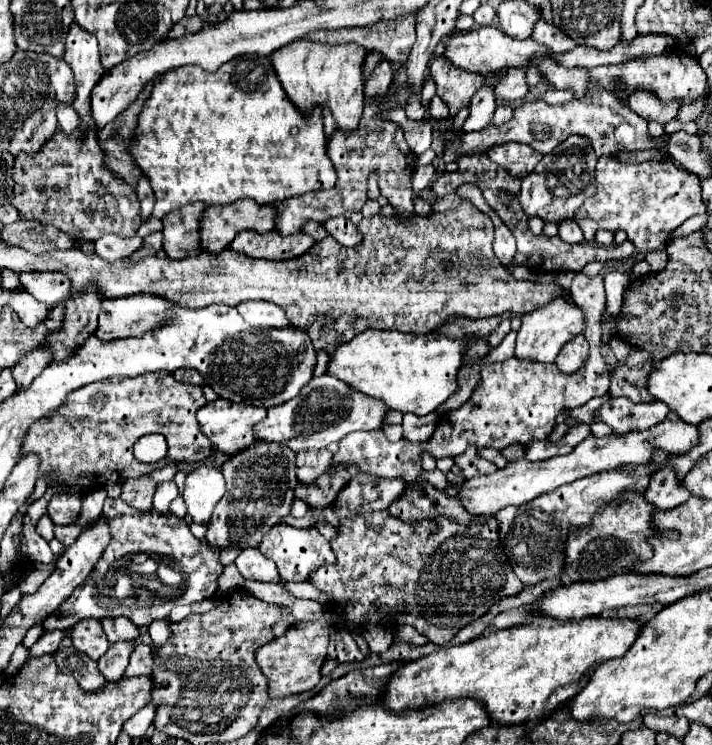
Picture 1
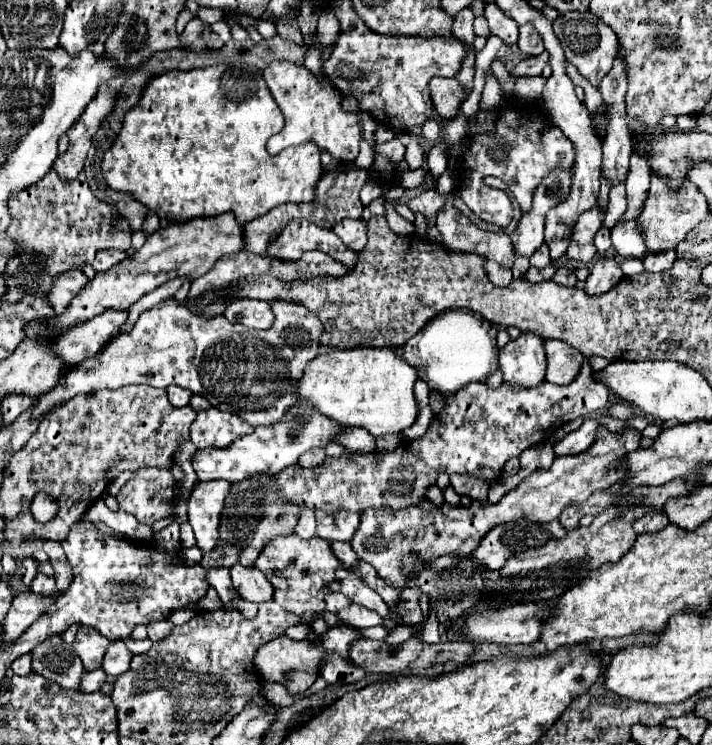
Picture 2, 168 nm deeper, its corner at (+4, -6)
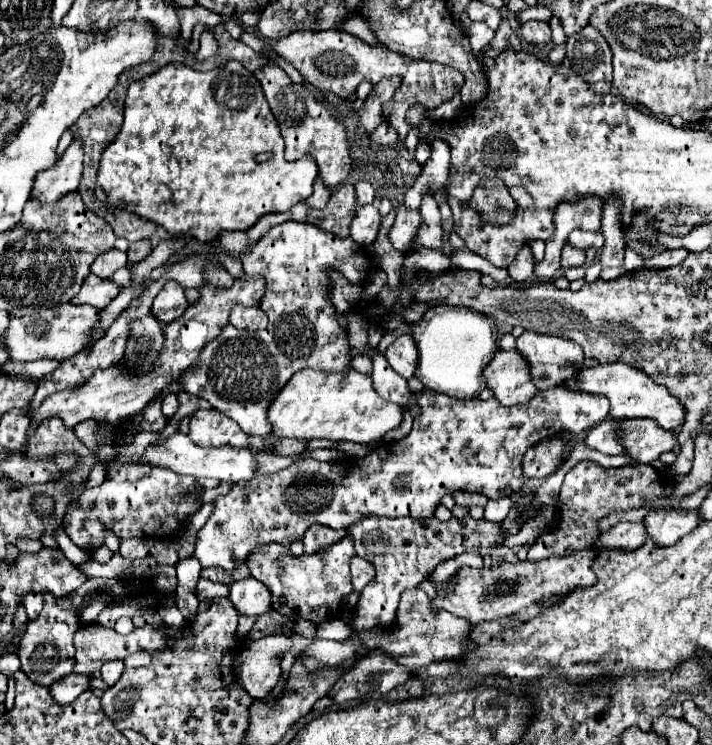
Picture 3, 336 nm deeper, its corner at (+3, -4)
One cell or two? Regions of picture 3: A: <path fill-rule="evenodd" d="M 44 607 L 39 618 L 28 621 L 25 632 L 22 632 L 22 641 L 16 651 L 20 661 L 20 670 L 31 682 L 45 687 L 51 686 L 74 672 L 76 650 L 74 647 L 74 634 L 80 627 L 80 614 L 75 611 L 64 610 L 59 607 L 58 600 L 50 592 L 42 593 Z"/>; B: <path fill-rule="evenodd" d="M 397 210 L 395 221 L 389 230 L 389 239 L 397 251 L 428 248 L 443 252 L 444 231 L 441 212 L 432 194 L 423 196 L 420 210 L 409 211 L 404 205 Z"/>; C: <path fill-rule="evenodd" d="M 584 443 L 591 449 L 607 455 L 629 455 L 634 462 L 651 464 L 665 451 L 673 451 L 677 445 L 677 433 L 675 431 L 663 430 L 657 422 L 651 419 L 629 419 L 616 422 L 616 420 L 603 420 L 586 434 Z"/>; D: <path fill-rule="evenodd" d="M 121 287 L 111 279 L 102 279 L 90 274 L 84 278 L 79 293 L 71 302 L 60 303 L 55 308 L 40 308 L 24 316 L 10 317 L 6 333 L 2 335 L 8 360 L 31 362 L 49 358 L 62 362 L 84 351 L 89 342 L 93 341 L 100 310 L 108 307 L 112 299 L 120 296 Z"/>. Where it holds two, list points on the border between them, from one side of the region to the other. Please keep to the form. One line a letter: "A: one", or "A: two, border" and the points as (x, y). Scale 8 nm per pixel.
A: one
B: two, border (420, 210), (418, 227), (410, 244), (411, 250)
C: two, border (618, 422), (617, 436), (621, 440), (624, 452)
D: two, border (70, 302), (75, 304), (85, 303), (99, 310)

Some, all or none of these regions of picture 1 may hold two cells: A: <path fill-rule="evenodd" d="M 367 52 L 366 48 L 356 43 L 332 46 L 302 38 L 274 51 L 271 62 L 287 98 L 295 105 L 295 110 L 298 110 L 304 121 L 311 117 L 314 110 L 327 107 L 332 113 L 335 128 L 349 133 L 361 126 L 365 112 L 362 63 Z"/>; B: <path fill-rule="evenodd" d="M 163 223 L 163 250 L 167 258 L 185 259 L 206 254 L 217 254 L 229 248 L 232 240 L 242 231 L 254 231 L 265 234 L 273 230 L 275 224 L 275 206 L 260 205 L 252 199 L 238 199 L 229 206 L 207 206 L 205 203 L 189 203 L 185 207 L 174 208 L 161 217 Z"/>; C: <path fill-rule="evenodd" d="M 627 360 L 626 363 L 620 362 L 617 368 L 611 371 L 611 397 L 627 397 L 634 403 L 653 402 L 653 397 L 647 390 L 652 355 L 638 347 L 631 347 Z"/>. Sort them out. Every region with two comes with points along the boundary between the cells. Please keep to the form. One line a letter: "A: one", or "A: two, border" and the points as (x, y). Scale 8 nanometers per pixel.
A: one
B: two, border (206, 205), (198, 223), (200, 234), (198, 247), (203, 252)
C: one

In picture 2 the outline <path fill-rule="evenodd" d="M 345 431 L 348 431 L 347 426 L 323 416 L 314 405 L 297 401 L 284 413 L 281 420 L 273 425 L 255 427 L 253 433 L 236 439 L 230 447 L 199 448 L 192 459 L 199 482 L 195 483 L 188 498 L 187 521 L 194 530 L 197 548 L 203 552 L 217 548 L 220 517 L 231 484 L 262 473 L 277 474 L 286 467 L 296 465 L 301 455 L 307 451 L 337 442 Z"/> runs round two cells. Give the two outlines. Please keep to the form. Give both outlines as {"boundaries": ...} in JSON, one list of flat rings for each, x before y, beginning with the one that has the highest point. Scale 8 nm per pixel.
{"boundaries":[[[299,403,290,407,281,420,273,425,259,425,253,433,243,435,226,448,199,448,194,454,192,465,199,481,220,480,231,484,247,480,262,473,277,474,286,467,296,465,302,454,316,448,324,448,337,442,348,427,319,413,310,403]],[[199,481,188,498,188,521,194,530,196,546,203,552,217,548,219,523,225,499,229,496,229,481]]]}

